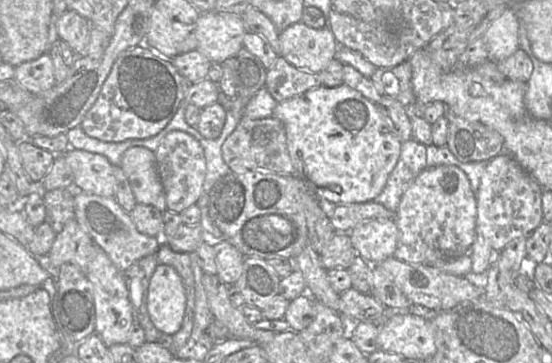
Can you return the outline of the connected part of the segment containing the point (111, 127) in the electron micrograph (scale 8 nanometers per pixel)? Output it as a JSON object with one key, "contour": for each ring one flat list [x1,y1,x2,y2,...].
{"contour":[[146,45,123,51,113,63,100,94,80,127,90,137,120,143,159,134,185,105,189,83,172,61,157,56]]}

